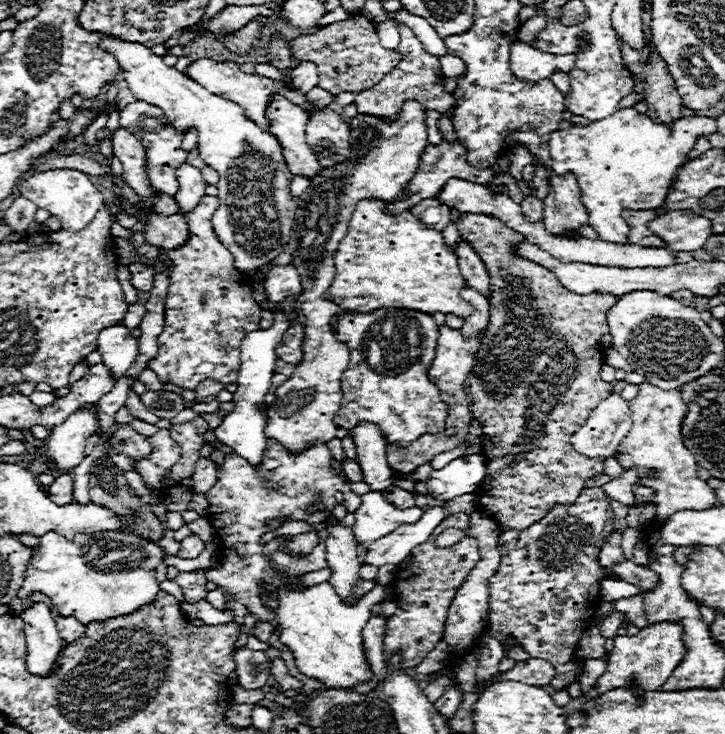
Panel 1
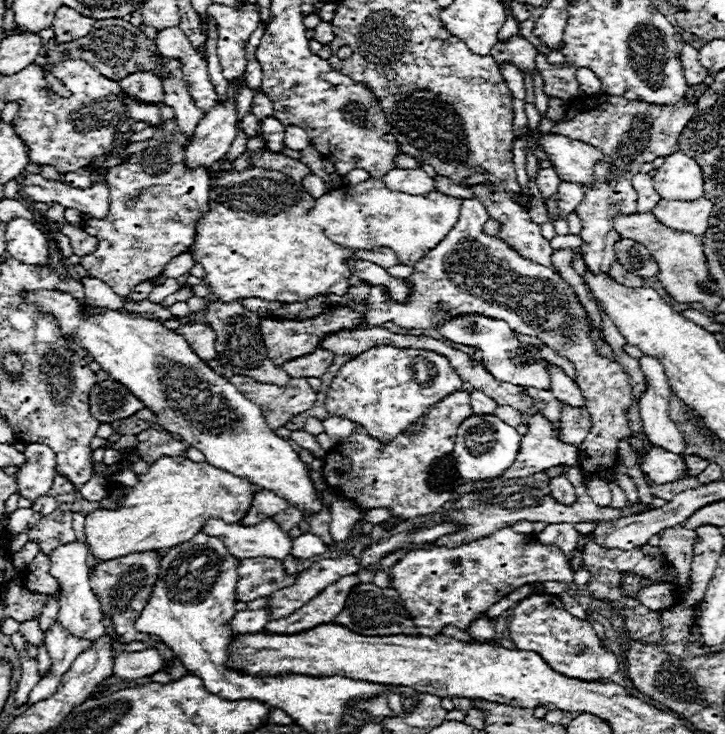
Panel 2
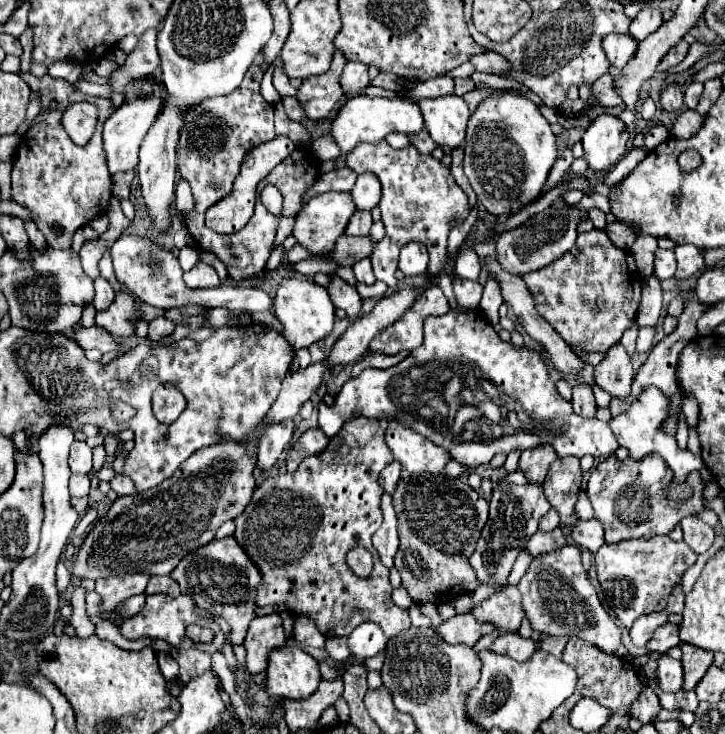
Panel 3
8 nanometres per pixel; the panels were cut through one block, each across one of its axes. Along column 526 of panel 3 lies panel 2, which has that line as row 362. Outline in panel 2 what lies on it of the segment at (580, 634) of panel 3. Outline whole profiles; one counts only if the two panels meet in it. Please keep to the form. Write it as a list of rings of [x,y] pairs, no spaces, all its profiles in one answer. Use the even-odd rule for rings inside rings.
[[[464,200],[460,218],[450,234],[426,258],[414,264],[414,274],[408,276],[408,300],[396,302],[384,286],[372,286],[368,302],[370,310],[364,316],[366,326],[394,322],[400,328],[434,330],[448,314],[482,314],[508,322],[514,332],[536,336],[542,344],[554,348],[568,358],[576,368],[576,386],[588,400],[588,412],[594,426],[578,448],[578,466],[586,480],[588,496],[598,506],[608,506],[612,500],[610,470],[616,466],[618,444],[630,436],[626,410],[634,404],[630,374],[610,358],[596,352],[590,340],[590,320],[582,308],[574,288],[566,284],[552,268],[546,268],[520,256],[512,246],[496,236],[484,234],[484,224],[490,220],[486,208],[478,200]]]

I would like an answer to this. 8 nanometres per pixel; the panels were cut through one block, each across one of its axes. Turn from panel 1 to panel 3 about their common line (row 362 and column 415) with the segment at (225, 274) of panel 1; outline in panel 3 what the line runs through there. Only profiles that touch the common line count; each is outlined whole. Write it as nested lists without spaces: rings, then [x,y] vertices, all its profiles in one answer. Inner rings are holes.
[[[386,140],[378,144],[358,144],[348,154],[348,166],[356,170],[356,174],[372,172],[380,178],[382,184],[382,222],[386,226],[386,236],[378,242],[372,254],[372,270],[378,281],[383,281],[396,288],[396,270],[398,270],[398,252],[410,240],[422,242],[429,249],[428,274],[437,275],[446,264],[446,246],[448,246],[448,218],[470,214],[468,198],[456,180],[450,174],[450,168],[432,156],[420,154],[414,146],[404,150],[394,150]]]

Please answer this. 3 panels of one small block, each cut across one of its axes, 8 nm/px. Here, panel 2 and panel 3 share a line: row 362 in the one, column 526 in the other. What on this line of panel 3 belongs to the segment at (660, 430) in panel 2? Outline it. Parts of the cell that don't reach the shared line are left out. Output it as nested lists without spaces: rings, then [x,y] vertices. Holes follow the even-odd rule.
[[[502,634],[494,640],[492,644],[492,650],[496,654],[504,654],[504,656],[510,656],[518,662],[526,662],[534,650],[536,650],[536,644],[532,640],[526,640],[522,638],[520,634]]]

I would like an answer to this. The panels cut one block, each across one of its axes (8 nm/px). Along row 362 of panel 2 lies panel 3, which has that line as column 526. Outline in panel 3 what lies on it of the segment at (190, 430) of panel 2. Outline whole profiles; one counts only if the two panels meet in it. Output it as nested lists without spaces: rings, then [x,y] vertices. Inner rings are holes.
[[[504,92],[486,98],[470,116],[464,154],[464,174],[478,196],[478,204],[494,218],[504,218],[540,198],[548,172],[558,158],[558,146],[538,106],[514,92]]]

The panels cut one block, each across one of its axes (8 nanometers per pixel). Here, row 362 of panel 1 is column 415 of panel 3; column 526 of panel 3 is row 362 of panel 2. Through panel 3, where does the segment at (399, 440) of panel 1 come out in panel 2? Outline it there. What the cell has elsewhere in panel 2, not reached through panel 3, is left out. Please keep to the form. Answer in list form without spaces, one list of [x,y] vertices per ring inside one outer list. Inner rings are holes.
[[[376,346],[340,368],[338,376],[326,390],[326,410],[332,416],[348,418],[364,426],[372,438],[388,442],[408,424],[424,416],[430,406],[448,394],[462,390],[462,386],[464,380],[456,374],[450,362],[436,352]]]

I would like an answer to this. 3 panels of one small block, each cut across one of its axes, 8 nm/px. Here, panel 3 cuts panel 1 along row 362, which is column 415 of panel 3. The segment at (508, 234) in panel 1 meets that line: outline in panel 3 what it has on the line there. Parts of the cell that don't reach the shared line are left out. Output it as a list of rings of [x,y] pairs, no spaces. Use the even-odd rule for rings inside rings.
[[[404,474],[404,478],[400,478],[392,494],[392,500],[398,514],[398,536],[400,536],[396,570],[402,576],[402,586],[408,590],[408,596],[414,602],[444,604],[460,594],[474,592],[480,586],[480,582],[476,582],[476,574],[472,574],[468,558],[472,556],[480,532],[488,520],[488,502],[466,482],[450,478],[446,474],[418,474],[418,476]]]

